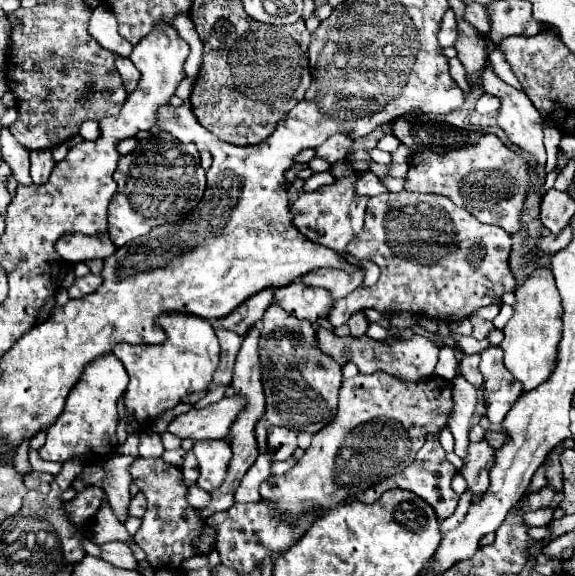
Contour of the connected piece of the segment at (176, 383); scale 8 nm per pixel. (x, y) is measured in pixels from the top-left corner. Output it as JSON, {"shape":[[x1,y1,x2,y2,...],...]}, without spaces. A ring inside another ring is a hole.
{"shape":[[166,313,157,320,165,331,165,341,159,345,129,345,119,343,113,353,121,359,129,373,129,387,125,391,127,411,141,423,153,421,159,413,173,409,183,395,205,391,211,383,213,371,219,363,219,341,215,329,199,315]]}

